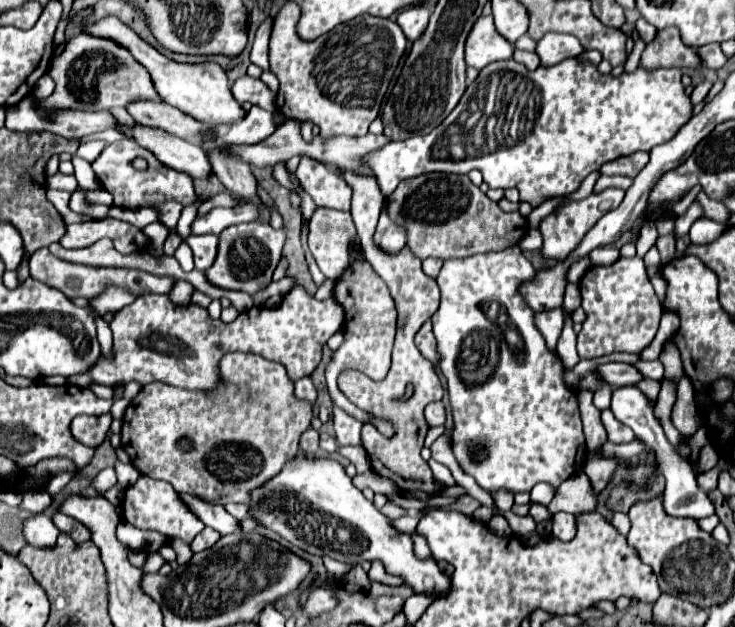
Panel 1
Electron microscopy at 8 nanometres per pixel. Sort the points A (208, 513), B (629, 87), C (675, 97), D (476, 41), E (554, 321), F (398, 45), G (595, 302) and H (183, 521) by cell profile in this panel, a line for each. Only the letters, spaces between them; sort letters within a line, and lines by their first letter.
A
B C
D
E
F
G
H

